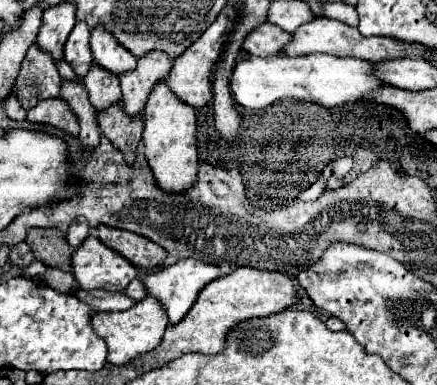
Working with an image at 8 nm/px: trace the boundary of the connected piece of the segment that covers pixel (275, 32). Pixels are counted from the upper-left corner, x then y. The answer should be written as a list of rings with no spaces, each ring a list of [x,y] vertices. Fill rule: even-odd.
[[[264,24],[248,34],[244,50],[254,56],[280,56],[284,54],[284,46],[288,46],[288,40],[292,40],[292,34],[284,32],[276,24]]]

